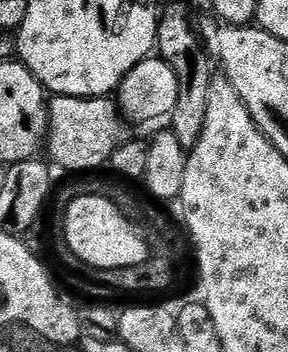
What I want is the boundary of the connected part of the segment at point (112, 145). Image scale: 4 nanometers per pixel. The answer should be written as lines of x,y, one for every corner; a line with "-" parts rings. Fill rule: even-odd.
54,96
49,101
49,106
48,153
50,152
49,159
55,165
58,163
70,172
90,172
101,164
109,165
112,154
127,135
124,117
113,99
104,96

